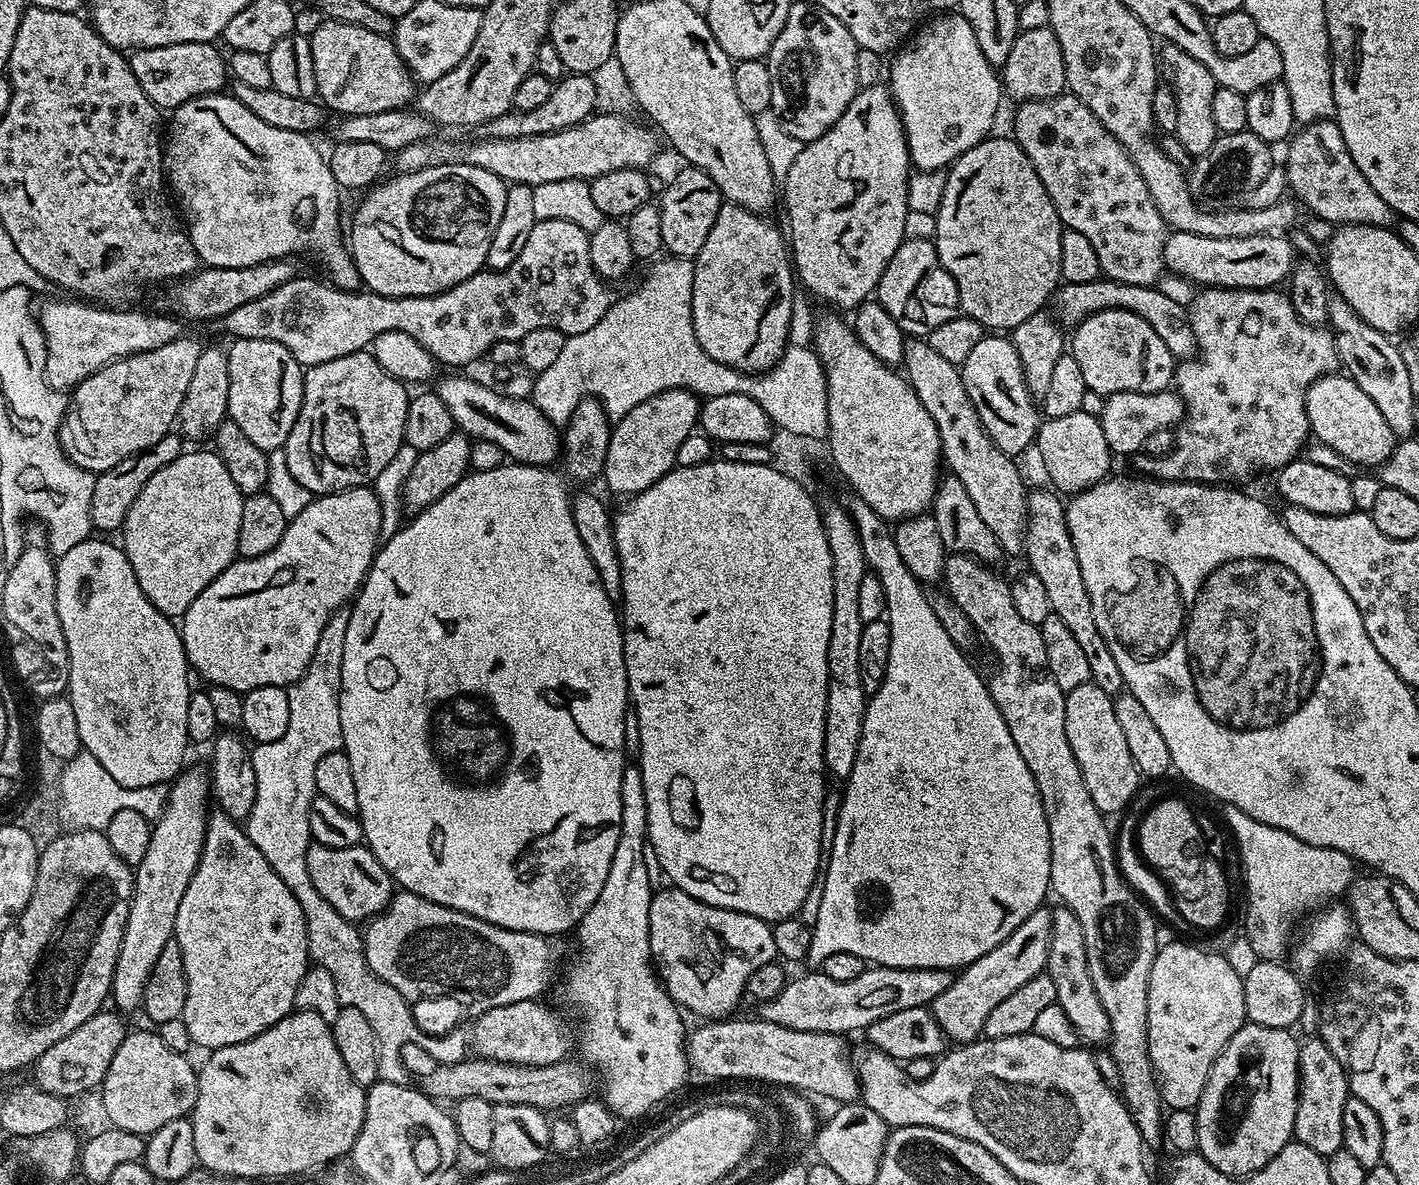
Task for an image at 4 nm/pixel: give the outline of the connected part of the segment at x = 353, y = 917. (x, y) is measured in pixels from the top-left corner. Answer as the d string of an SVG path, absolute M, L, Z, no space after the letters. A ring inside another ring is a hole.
M313 842L306 850L306 870L310 870L310 882L314 882L318 894L322 894L342 918L353 922L371 920L387 908L394 895L390 874L386 874L382 862L374 858L367 846L335 848Z

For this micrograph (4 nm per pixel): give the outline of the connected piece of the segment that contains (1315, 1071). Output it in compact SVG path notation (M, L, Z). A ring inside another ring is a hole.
M1319 1038L1303 1041L1300 1044L1300 1097L1298 1098L1298 1110L1296 1111L1296 1130L1295 1139L1299 1143L1310 1146L1322 1157L1330 1157L1336 1153L1339 1148L1344 1147L1342 1138L1342 1113L1349 1098L1348 1079L1334 1054L1330 1054L1330 1046L1322 1042Z

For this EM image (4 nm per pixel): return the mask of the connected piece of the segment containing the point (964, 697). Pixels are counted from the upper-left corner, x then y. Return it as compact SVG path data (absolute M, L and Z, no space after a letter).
M858 498L847 501L846 507L858 530L862 554L869 569L879 577L882 590L886 594L884 610L890 626L890 646L884 683L867 701L862 722L862 738L858 742L858 754L854 758L854 770L850 770L843 785L844 794L839 797L837 829L834 832L833 846L826 852L821 905L817 921L811 926L812 941L809 950L812 951L812 960L825 960L830 958L830 954L858 954L858 958L862 958L869 965L882 968L963 970L990 950L994 950L994 946L1006 942L1006 938L1010 938L1010 934L1014 934L1014 930L1018 930L1018 926L1022 926L1022 922L1026 922L1026 918L1030 918L1030 914L1034 914L1034 910L1038 910L1045 903L1044 895L1049 895L1052 882L1048 815L1044 813L1034 774L1030 774L1030 766L1026 766L1022 750L1014 746L1014 738L1010 738L1010 726L1006 726L1006 718L1002 718L985 677L982 678L976 673L975 666L964 657L967 655L952 641L950 634L946 634L942 622L938 622L938 614L934 614L928 603L925 589L920 581L914 578L914 574L910 574L906 562L902 562L902 554L898 554L896 538L889 521L883 520L878 513L870 510L870 506L866 506L866 502Z

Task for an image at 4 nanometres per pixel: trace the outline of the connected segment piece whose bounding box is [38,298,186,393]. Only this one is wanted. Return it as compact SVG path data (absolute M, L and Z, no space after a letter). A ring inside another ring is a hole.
M76 298L64 299L68 300L48 300L38 308L46 346L44 377L55 392L67 393L86 377L116 360L146 350L158 350L186 334L185 321L172 314L159 316L156 312L135 312L132 308L112 308L116 306L97 306Z

